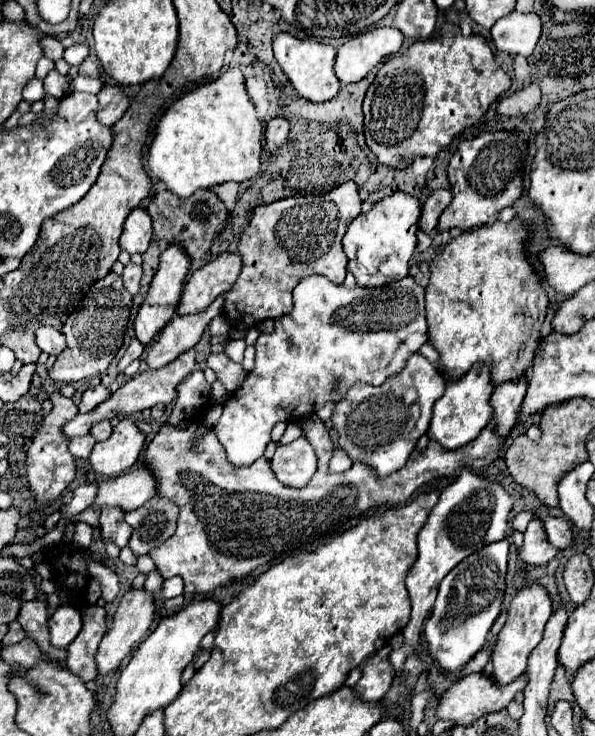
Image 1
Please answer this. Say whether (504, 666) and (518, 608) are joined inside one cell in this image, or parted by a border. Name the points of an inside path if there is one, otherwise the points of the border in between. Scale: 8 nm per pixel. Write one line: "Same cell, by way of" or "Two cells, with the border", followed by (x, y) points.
Same cell, by way of (515, 637)

